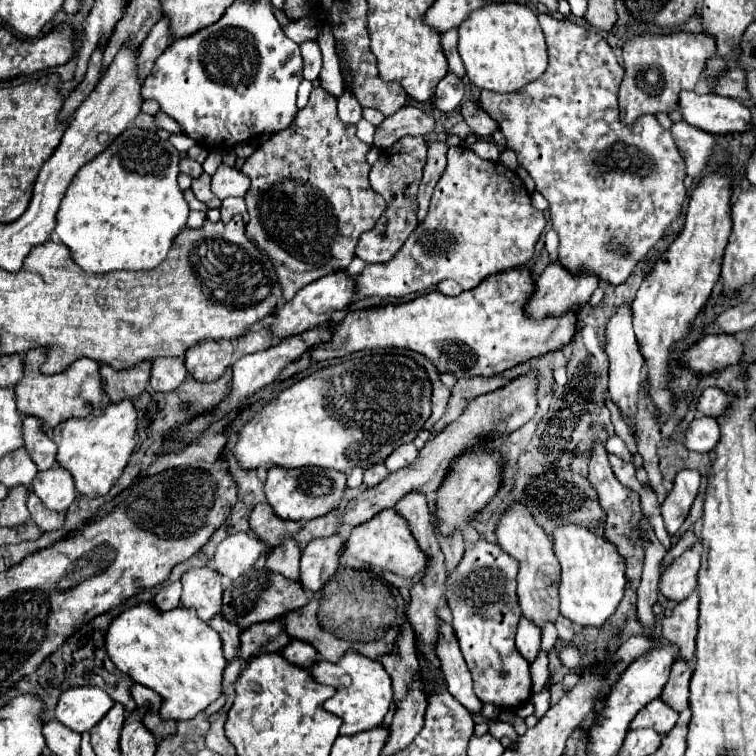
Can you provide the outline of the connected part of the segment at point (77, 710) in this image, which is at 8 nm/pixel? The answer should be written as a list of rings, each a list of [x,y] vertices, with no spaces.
[[[70,687],[66,689],[56,705],[56,719],[66,727],[84,733],[90,731],[112,707],[114,701],[100,687]]]

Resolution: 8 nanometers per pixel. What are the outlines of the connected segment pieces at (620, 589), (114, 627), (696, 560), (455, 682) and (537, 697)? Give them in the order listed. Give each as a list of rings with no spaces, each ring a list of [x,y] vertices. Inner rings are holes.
[[[564,525],[554,531],[554,553],[562,565],[560,613],[584,627],[604,625],[618,609],[626,587],[626,563],[612,543],[584,527]]]
[[[150,601],[134,605],[110,623],[106,631],[106,651],[122,673],[144,685],[140,687],[132,683],[130,695],[136,703],[146,703],[152,711],[152,723],[144,725],[156,737],[172,735],[176,731],[176,721],[196,717],[222,693],[222,671],[226,659],[220,635],[208,623],[200,621],[192,607],[180,605],[170,611],[160,611]],[[160,717],[176,721],[162,721]]]
[[[694,549],[684,551],[660,577],[660,591],[672,599],[686,599],[696,587],[696,575],[700,569],[700,553]]]
[[[440,623],[436,655],[440,659],[442,673],[446,677],[448,691],[452,693],[452,697],[458,699],[472,715],[480,715],[484,703],[480,703],[480,699],[476,699],[476,693],[472,689],[470,671],[464,663],[464,657],[462,657],[458,643],[456,643],[452,625],[448,625],[448,623]]]
[[[550,679],[546,681],[546,685],[544,685],[544,689],[542,689],[540,693],[534,693],[534,695],[532,695],[534,715],[536,715],[538,719],[542,719],[544,713],[548,711],[548,707],[550,707],[550,693],[548,693],[548,685],[550,685]]]

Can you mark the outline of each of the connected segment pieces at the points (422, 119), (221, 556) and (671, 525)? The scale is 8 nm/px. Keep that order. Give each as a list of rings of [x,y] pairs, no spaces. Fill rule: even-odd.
[[[404,107],[398,113],[386,117],[378,127],[374,135],[374,145],[378,149],[392,147],[398,139],[404,135],[428,135],[434,131],[434,117],[418,107]]]
[[[234,533],[228,535],[216,549],[214,563],[212,567],[230,579],[236,579],[244,575],[248,569],[254,567],[254,563],[266,553],[270,547],[262,541],[256,539],[252,533]]]
[[[684,469],[674,479],[674,489],[662,503],[662,517],[670,535],[674,535],[684,523],[690,505],[700,487],[700,473],[696,469]]]

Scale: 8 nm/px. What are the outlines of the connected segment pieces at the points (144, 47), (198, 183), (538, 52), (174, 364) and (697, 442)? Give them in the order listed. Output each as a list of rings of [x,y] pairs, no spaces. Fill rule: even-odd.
[[[162,17],[152,31],[148,33],[148,37],[144,39],[144,43],[140,45],[140,55],[138,55],[138,69],[140,69],[140,77],[148,77],[148,73],[154,67],[154,61],[158,59],[158,55],[174,41],[172,31],[170,31],[170,19]]]
[[[202,173],[200,177],[196,177],[196,179],[192,181],[192,191],[194,191],[194,195],[196,195],[202,203],[210,203],[210,201],[214,199],[214,193],[210,191],[210,175]]]
[[[494,3],[470,13],[458,27],[458,53],[466,67],[466,77],[480,89],[512,93],[538,79],[548,65],[546,41],[536,13],[528,5]]]
[[[160,357],[152,361],[152,375],[150,375],[150,387],[160,393],[174,391],[184,383],[188,371],[184,367],[184,359],[172,359],[172,357]]]
[[[696,417],[686,431],[686,447],[690,451],[708,453],[720,441],[720,425],[712,417]]]

